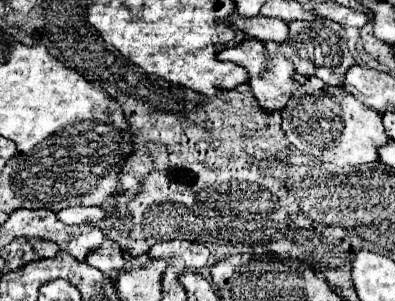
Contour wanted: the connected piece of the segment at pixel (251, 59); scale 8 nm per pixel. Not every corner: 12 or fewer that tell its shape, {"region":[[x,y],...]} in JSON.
{"region":[[244,38],[218,60],[246,68],[260,106],[282,110],[300,84],[294,66]]}

